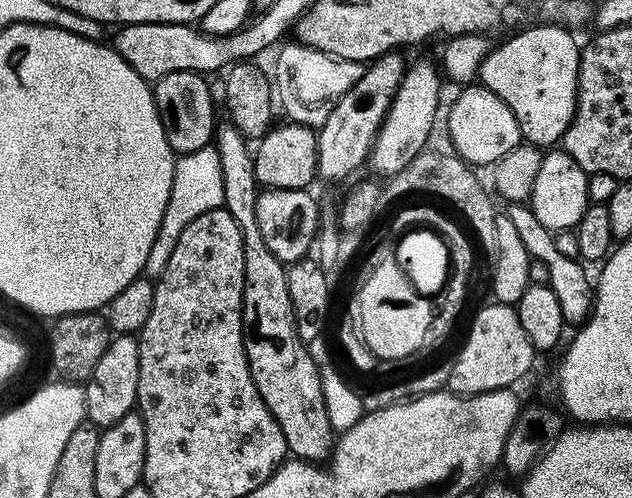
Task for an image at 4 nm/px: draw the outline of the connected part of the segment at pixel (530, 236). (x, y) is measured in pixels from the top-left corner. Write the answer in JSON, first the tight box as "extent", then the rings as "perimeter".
{"extent":[506,203,594,325],"perimeter":[[[509,203],[506,207],[506,214],[514,221],[515,231],[526,247],[526,253],[531,258],[545,263],[546,273],[550,273],[548,286],[554,289],[554,294],[558,297],[558,305],[562,308],[565,324],[583,325],[587,323],[594,302],[594,279],[593,276],[592,279],[588,276],[586,269],[588,267],[579,258],[571,259],[561,254],[555,244],[555,234],[550,229],[546,229],[542,221],[538,221],[538,217],[528,203]]]}

